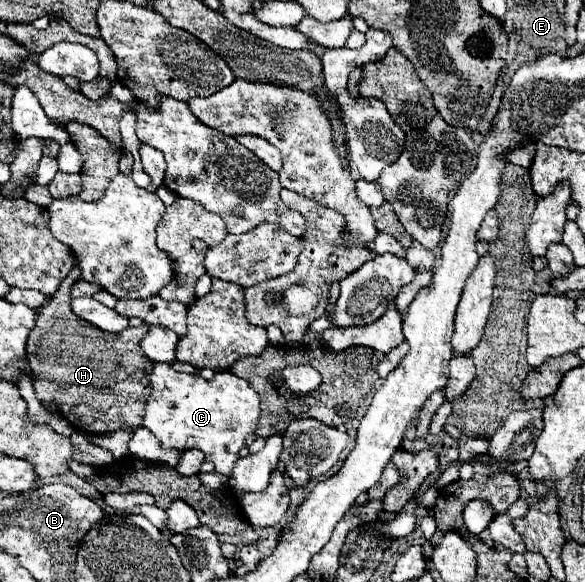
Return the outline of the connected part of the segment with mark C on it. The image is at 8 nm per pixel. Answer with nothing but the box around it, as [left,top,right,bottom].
[143,363,261,476]

